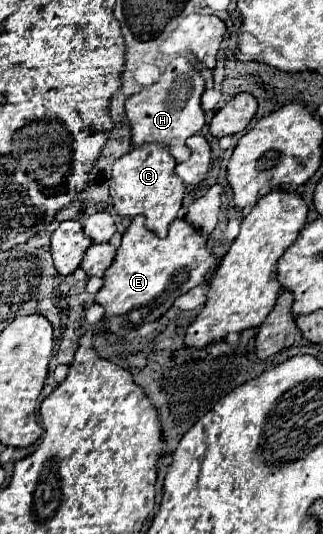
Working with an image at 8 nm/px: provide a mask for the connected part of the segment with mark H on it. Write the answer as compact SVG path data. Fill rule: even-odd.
M186 56L174 58L166 66L164 74L156 84L142 88L138 94L126 100L126 116L132 128L132 142L134 144L164 142L170 146L170 152L176 158L176 162L188 160L190 148L186 146L186 138L192 134L198 134L206 122L204 110L200 104L202 92L204 92L204 78L200 70L194 68Z

